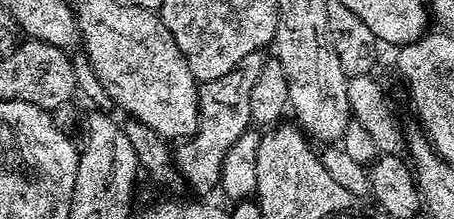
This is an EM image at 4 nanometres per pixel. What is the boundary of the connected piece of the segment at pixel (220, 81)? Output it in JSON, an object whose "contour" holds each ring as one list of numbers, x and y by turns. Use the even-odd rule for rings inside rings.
{"contour":[[254,51,245,57,225,77,217,77,213,81,202,84,199,88,199,129,195,135,186,141,180,142,177,149,187,155,183,159,183,166,187,172,182,178,199,179,199,188,207,187,212,183,214,188,219,187,221,177,221,165,225,161,225,153,252,126,252,99,254,97,254,86,261,77,263,67,267,63,268,56,263,51]]}

